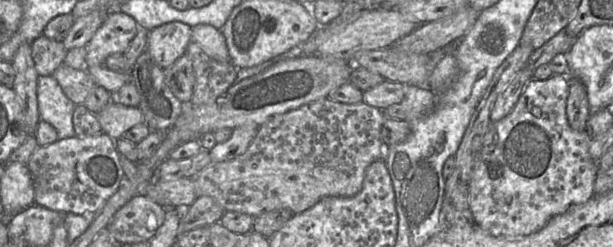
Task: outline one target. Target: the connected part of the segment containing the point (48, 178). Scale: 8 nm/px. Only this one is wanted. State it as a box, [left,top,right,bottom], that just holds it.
[27,134,124,214]

